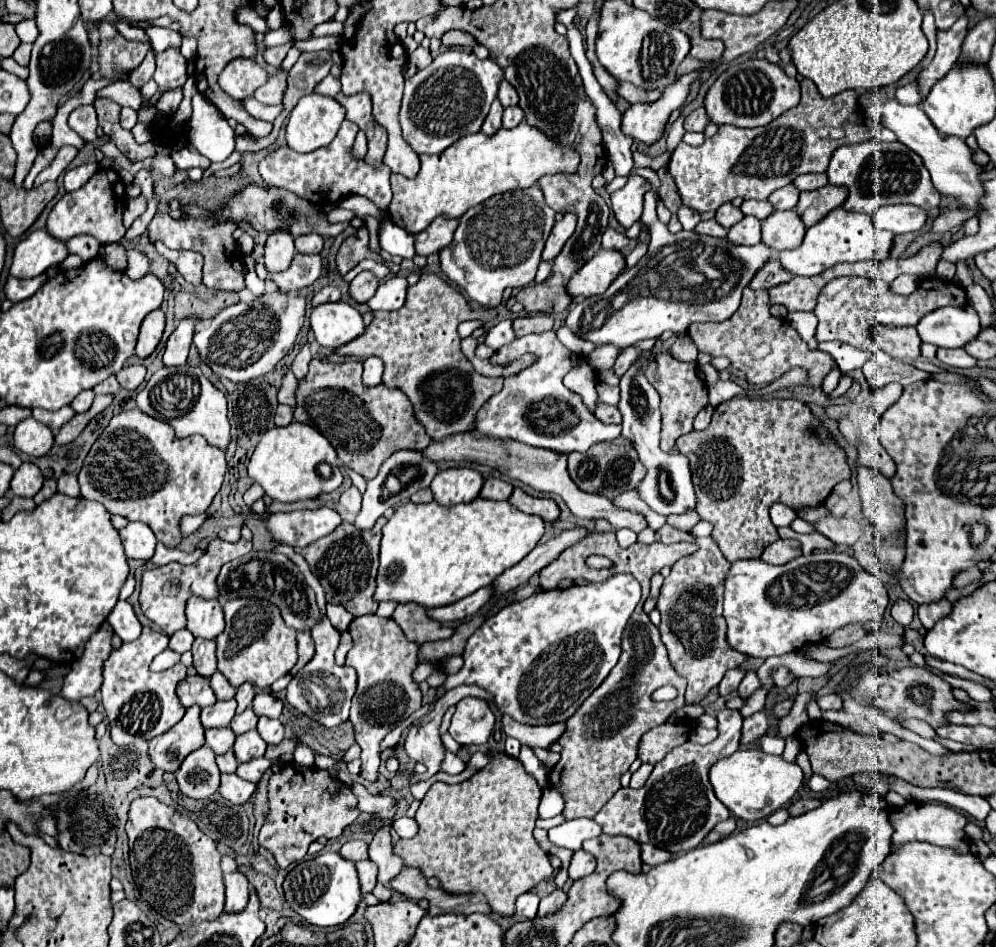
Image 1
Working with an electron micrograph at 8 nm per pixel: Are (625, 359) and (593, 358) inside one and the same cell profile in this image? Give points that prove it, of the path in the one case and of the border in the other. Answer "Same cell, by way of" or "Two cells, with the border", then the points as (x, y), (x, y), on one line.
Two cells, with the border (612, 368), (613, 364), (615, 363), (615, 360), (617, 359), (617, 356), (622, 352), (622, 349)

